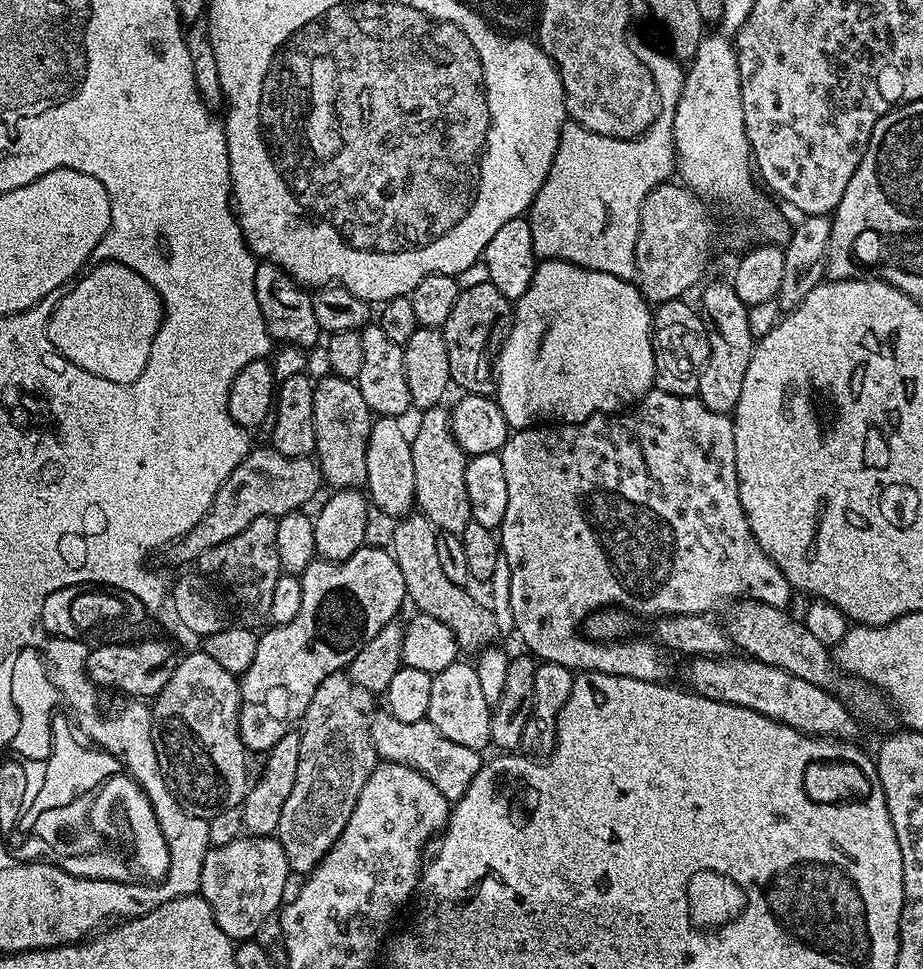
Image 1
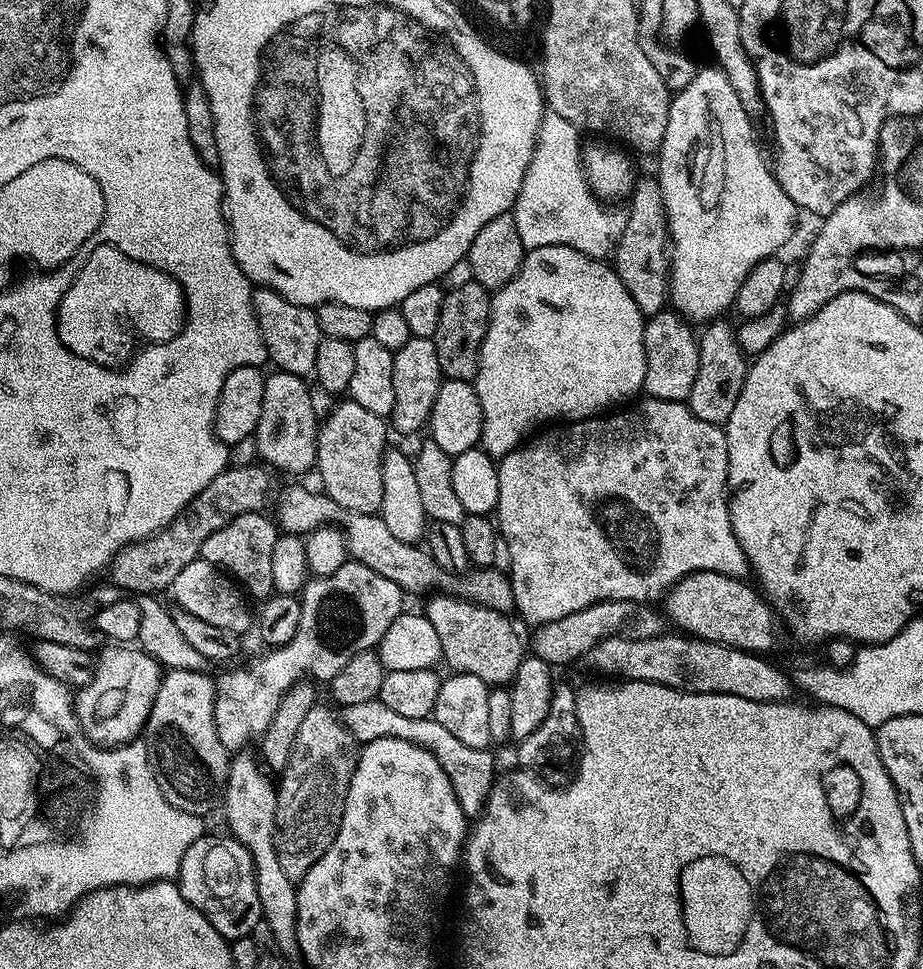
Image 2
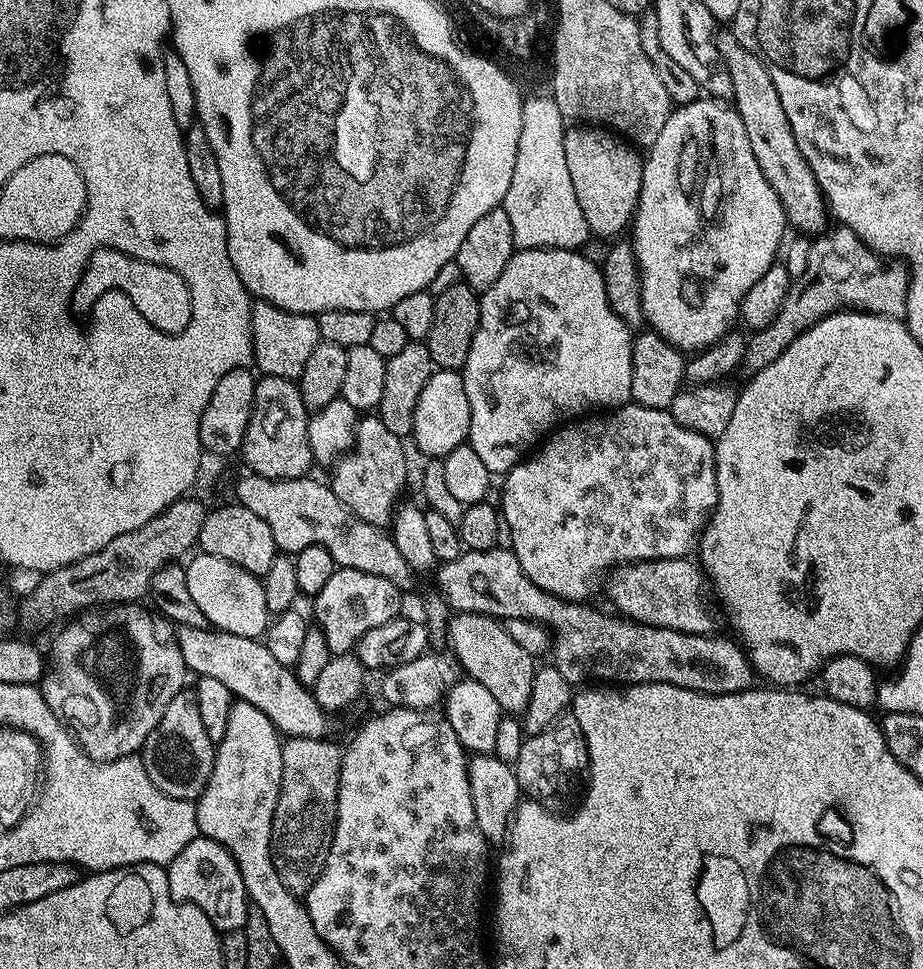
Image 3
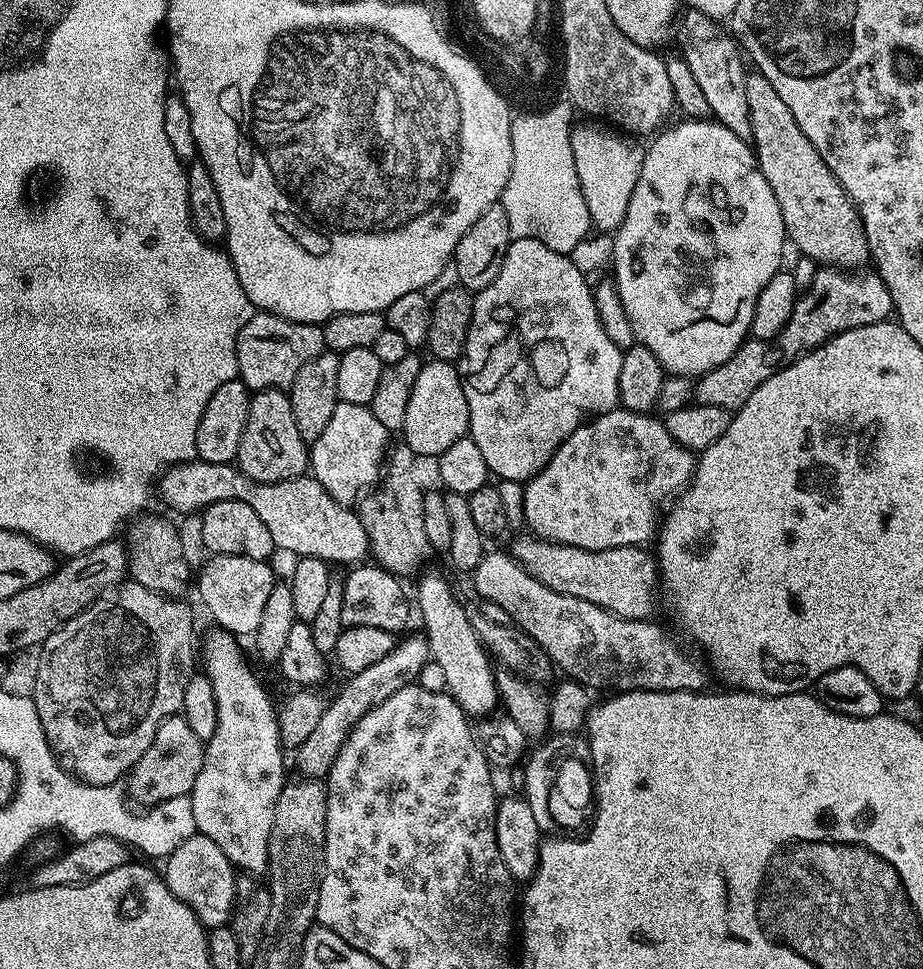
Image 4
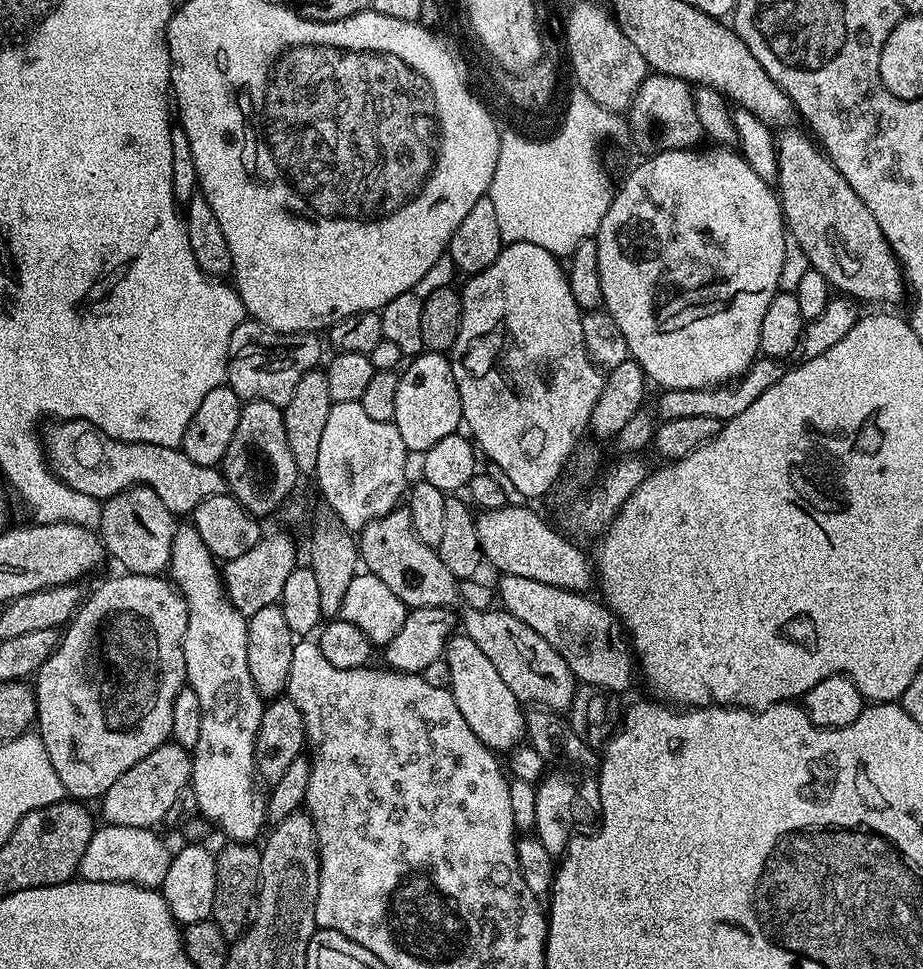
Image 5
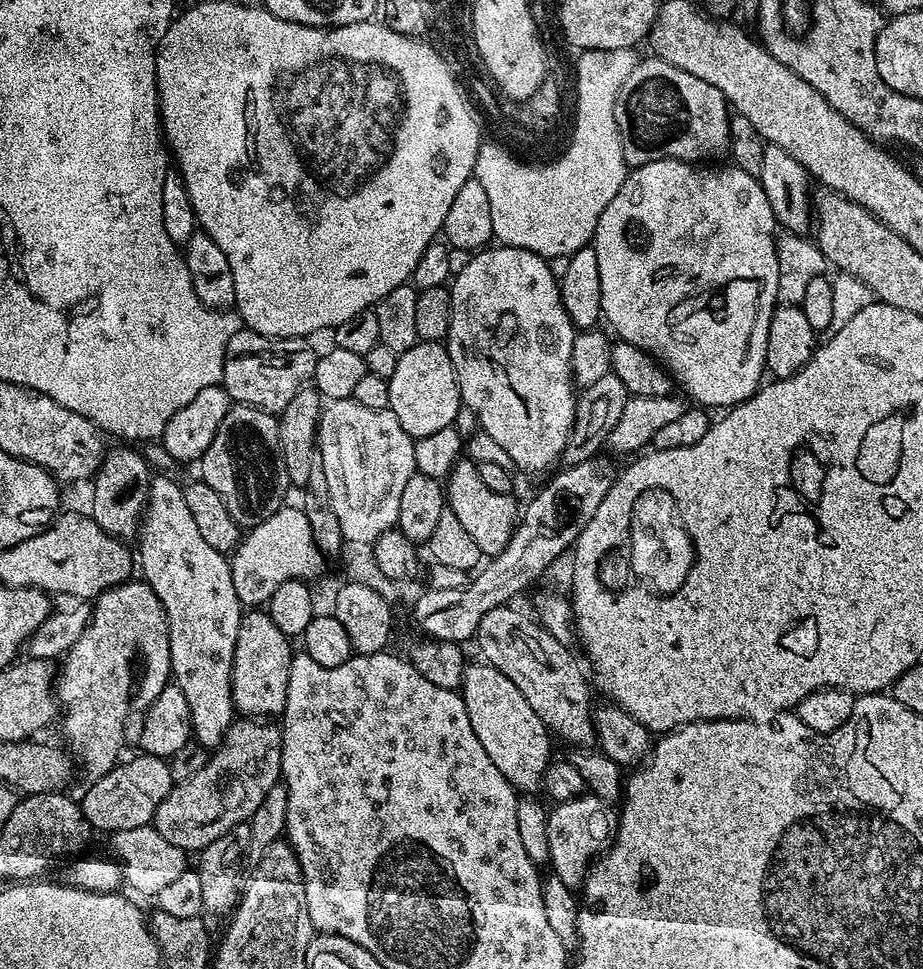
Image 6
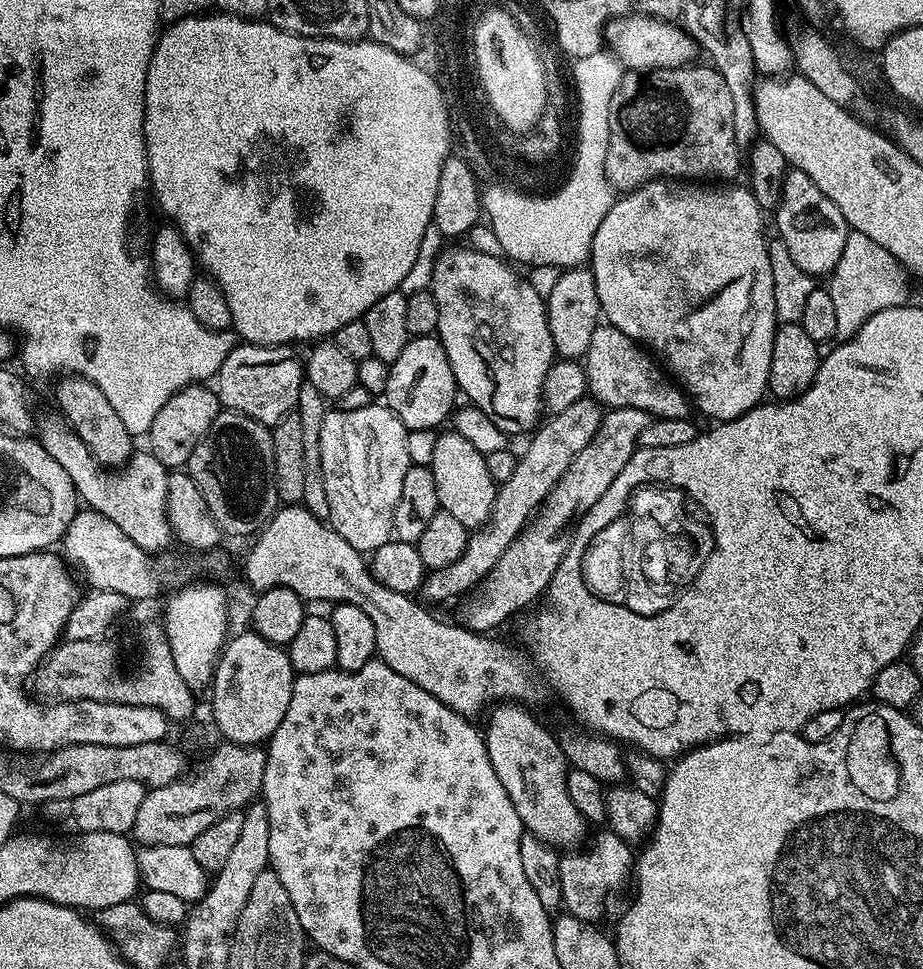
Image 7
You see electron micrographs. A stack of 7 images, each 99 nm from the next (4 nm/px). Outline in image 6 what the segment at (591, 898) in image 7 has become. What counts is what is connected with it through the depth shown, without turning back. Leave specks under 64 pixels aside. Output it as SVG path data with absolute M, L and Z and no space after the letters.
M585 794L570 802L556 804L548 812L546 833L549 842L548 864L551 875L562 878L566 886L576 890L583 885L584 877L587 876L589 868L592 867L597 857L612 847L614 812L597 796Z

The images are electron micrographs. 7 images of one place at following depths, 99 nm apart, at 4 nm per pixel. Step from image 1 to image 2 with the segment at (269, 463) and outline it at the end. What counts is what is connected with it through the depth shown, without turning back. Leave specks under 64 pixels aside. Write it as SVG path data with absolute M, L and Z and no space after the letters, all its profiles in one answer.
M255 463L225 468L161 532L155 532L145 540L135 540L134 543L127 544L111 562L111 583L125 593L142 596L160 594L163 588L164 591L171 589L174 578L182 574L182 569L190 566L190 562L200 559L202 542L206 542L210 534L222 530L226 522L242 514L261 511L265 507L263 504L268 499L273 499L273 473L263 463Z

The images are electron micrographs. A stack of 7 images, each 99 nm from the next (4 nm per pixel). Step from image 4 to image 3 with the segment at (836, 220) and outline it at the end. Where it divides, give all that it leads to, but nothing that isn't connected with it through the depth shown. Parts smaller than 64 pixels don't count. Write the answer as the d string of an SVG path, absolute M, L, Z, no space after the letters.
M731 30L717 31L716 45L722 54L722 62L726 62L726 70L730 70L730 82L734 82L731 103L742 118L742 126L746 126L750 150L754 150L754 158L758 158L758 166L762 166L766 182L770 182L774 194L778 194L782 202L785 221L791 227L793 224L795 231L800 234L823 233L829 227L828 205L824 203L824 193L810 166L798 150L798 142L794 142L786 110L782 110L782 98L778 98L778 90L774 90L774 78L770 78L770 70L766 70L764 63L750 54L742 42L738 42Z

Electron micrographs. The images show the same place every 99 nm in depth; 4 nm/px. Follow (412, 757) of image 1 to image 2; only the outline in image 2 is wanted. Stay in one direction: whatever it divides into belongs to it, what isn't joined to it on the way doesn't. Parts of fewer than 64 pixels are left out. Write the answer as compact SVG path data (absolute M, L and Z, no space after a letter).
M378 698L370 702L358 702L357 704L346 704L342 708L342 719L344 725L350 730L350 734L361 745L374 742L378 738L402 738L406 742L414 742L435 754L442 770L446 770L446 776L454 786L454 794L458 798L458 806L462 806L465 814L479 814L484 811L488 802L488 795L495 782L498 769L492 761L491 751L488 748L475 748L466 746L466 742L458 742L450 730L442 727L442 722L431 718L402 718L386 702Z

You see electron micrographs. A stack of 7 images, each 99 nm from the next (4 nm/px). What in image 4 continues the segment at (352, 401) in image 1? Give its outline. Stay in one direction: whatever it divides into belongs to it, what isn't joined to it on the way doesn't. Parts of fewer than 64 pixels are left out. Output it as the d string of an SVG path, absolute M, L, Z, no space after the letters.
M397 443L387 453L382 479L359 497L358 515L366 530L371 559L397 578L421 571L420 563L430 556L426 530L422 530L422 502L425 489L412 477L414 457L407 444Z

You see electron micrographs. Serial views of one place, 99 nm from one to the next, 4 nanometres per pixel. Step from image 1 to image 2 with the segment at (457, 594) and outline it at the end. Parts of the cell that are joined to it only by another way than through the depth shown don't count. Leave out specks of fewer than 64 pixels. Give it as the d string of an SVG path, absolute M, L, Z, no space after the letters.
M432 594L427 600L428 605L422 608L422 615L438 633L443 663L448 663L453 673L469 672L474 674L474 678L482 678L482 682L489 686L511 685L518 666L525 658L526 649L515 626L508 621L509 617L451 594Z

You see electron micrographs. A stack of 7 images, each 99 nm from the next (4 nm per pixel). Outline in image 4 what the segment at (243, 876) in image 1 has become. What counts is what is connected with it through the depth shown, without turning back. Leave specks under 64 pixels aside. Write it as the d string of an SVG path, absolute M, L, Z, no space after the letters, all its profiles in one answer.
M199 834L191 836L167 856L165 864L162 875L173 898L190 906L205 929L223 928L231 921L238 874L217 844Z

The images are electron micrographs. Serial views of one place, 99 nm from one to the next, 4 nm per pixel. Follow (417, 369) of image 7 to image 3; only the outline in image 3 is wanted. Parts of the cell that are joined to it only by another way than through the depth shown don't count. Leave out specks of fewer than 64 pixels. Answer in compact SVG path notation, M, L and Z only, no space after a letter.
M450 368L433 371L426 386L422 386L418 406L414 406L411 443L416 443L417 450L425 452L428 458L443 458L450 454L450 450L467 441L469 430L470 398L466 398L463 375Z

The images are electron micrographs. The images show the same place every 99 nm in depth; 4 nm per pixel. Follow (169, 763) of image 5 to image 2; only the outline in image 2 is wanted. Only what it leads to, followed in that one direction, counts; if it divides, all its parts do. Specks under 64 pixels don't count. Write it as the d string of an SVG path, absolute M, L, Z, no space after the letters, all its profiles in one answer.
M168 670L163 673L163 680L154 698L149 712L148 723L144 725L142 739L148 746L150 766L154 770L154 778L166 794L166 798L178 810L189 812L201 818L207 817L212 807L217 807L221 799L224 784L228 781L228 765L230 753L218 739L218 730L214 730L214 698L216 697L216 681L207 671Z

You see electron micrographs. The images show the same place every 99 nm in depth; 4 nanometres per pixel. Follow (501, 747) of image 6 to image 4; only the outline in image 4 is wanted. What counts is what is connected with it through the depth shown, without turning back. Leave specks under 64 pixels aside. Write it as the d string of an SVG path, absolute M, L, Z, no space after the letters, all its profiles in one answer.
M426 572L419 577L421 580L416 596L414 592L414 604L420 607L420 620L424 623L422 634L428 640L431 663L443 671L448 695L458 702L465 714L472 718L487 717L497 711L500 698L496 672L488 666L489 655L472 629L471 615L467 611L464 613L463 606L452 597L447 582L436 572Z

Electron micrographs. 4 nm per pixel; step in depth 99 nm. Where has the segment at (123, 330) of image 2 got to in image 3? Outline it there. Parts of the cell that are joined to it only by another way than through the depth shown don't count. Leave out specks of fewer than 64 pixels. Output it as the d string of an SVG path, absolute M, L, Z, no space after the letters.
M99 248L93 252L76 282L76 289L72 292L73 311L78 314L88 313L107 292L125 292L134 302L138 314L149 320L155 328L175 334L181 332L190 322L192 313L192 299L186 282L174 270L166 266L158 266L154 262L146 262L134 258L125 252L113 248Z

